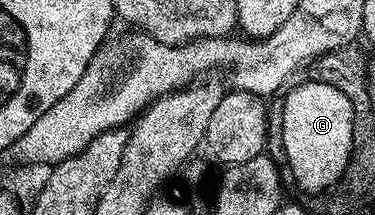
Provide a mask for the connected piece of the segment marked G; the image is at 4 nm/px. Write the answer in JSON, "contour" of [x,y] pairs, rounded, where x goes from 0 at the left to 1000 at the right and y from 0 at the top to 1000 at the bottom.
{"contour":[[[803,386],[795,405],[771,409],[760,442],[763,465],[752,479],[752,702],[763,716],[763,758],[773,772],[776,805],[784,809],[784,851],[797,870],[797,893],[821,907],[843,907],[861,888],[875,888],[925,809],[923,791],[933,777],[933,716],[941,702],[947,716],[949,702],[949,595],[944,581],[939,470],[928,470],[928,451],[917,451],[917,433],[907,433],[907,414],[896,414],[885,395],[864,395],[861,386]]]}

